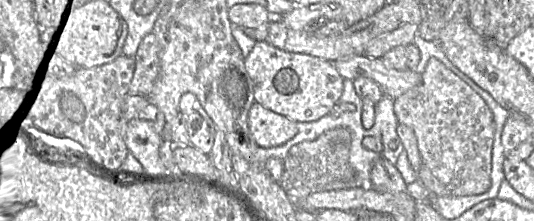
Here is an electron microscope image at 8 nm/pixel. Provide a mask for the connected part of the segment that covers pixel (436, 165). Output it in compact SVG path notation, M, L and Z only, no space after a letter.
M431 58L422 73L421 83L394 99L394 112L399 124L404 124L414 131L423 165L430 169L450 195L472 196L489 190L495 122L485 101L467 83L440 61Z

